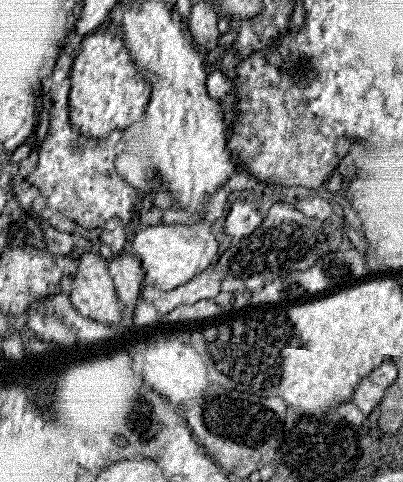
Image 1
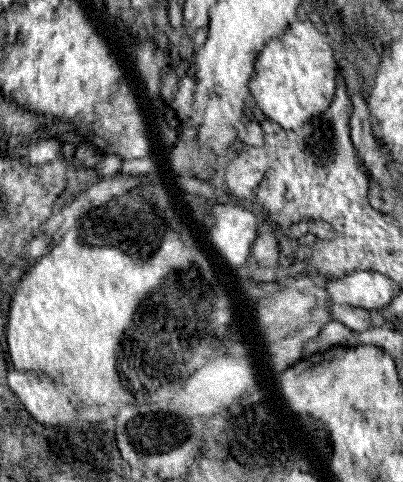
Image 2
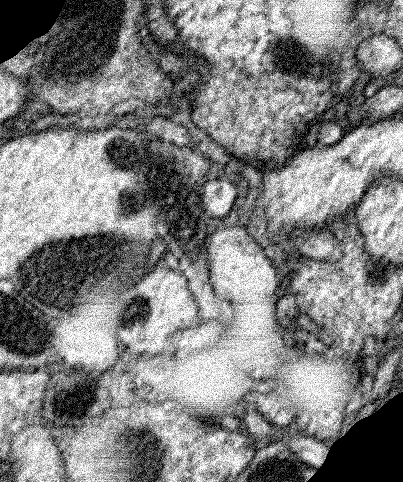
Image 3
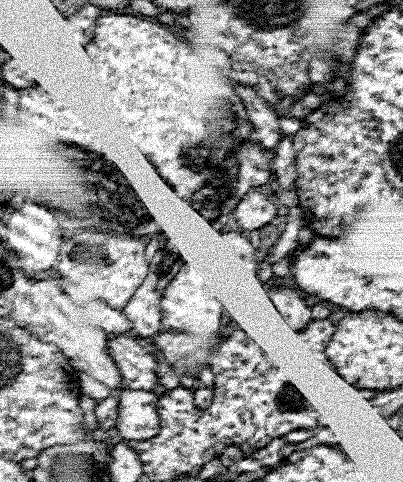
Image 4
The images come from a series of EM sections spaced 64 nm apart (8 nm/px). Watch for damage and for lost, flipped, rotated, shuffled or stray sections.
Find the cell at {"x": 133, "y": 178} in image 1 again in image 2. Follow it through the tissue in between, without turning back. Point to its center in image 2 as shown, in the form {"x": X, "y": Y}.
{"x": 246, "y": 170}

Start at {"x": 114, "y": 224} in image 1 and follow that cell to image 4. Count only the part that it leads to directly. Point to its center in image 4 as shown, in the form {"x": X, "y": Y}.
{"x": 198, "y": 358}

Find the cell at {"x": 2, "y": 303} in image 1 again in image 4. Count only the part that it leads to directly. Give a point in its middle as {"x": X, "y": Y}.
{"x": 258, "y": 395}

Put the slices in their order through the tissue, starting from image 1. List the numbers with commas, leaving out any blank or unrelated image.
1, 3, 4, 2

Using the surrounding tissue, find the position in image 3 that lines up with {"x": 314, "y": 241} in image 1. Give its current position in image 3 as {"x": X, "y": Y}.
{"x": 154, "y": 156}

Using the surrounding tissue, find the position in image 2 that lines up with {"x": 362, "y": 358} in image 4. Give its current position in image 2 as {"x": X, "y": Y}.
{"x": 302, "y": 92}

